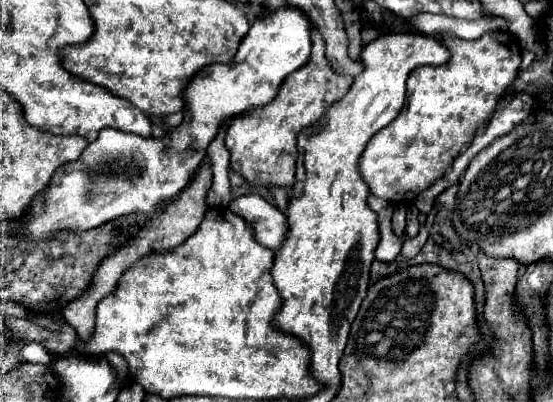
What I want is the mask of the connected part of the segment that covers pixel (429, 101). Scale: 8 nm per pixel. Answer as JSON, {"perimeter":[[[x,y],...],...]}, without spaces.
{"perimeter":[[[493,30],[485,32],[477,40],[463,40],[451,32],[445,32],[441,34],[441,40],[451,50],[451,60],[441,66],[421,66],[411,72],[407,80],[407,104],[403,106],[401,114],[369,140],[365,152],[359,158],[359,170],[365,176],[371,194],[391,204],[407,204],[419,192],[427,190],[439,178],[443,178],[445,170],[471,144],[475,134],[487,126],[503,94],[517,78],[521,64],[521,46],[517,38],[511,36],[511,32]]]}

